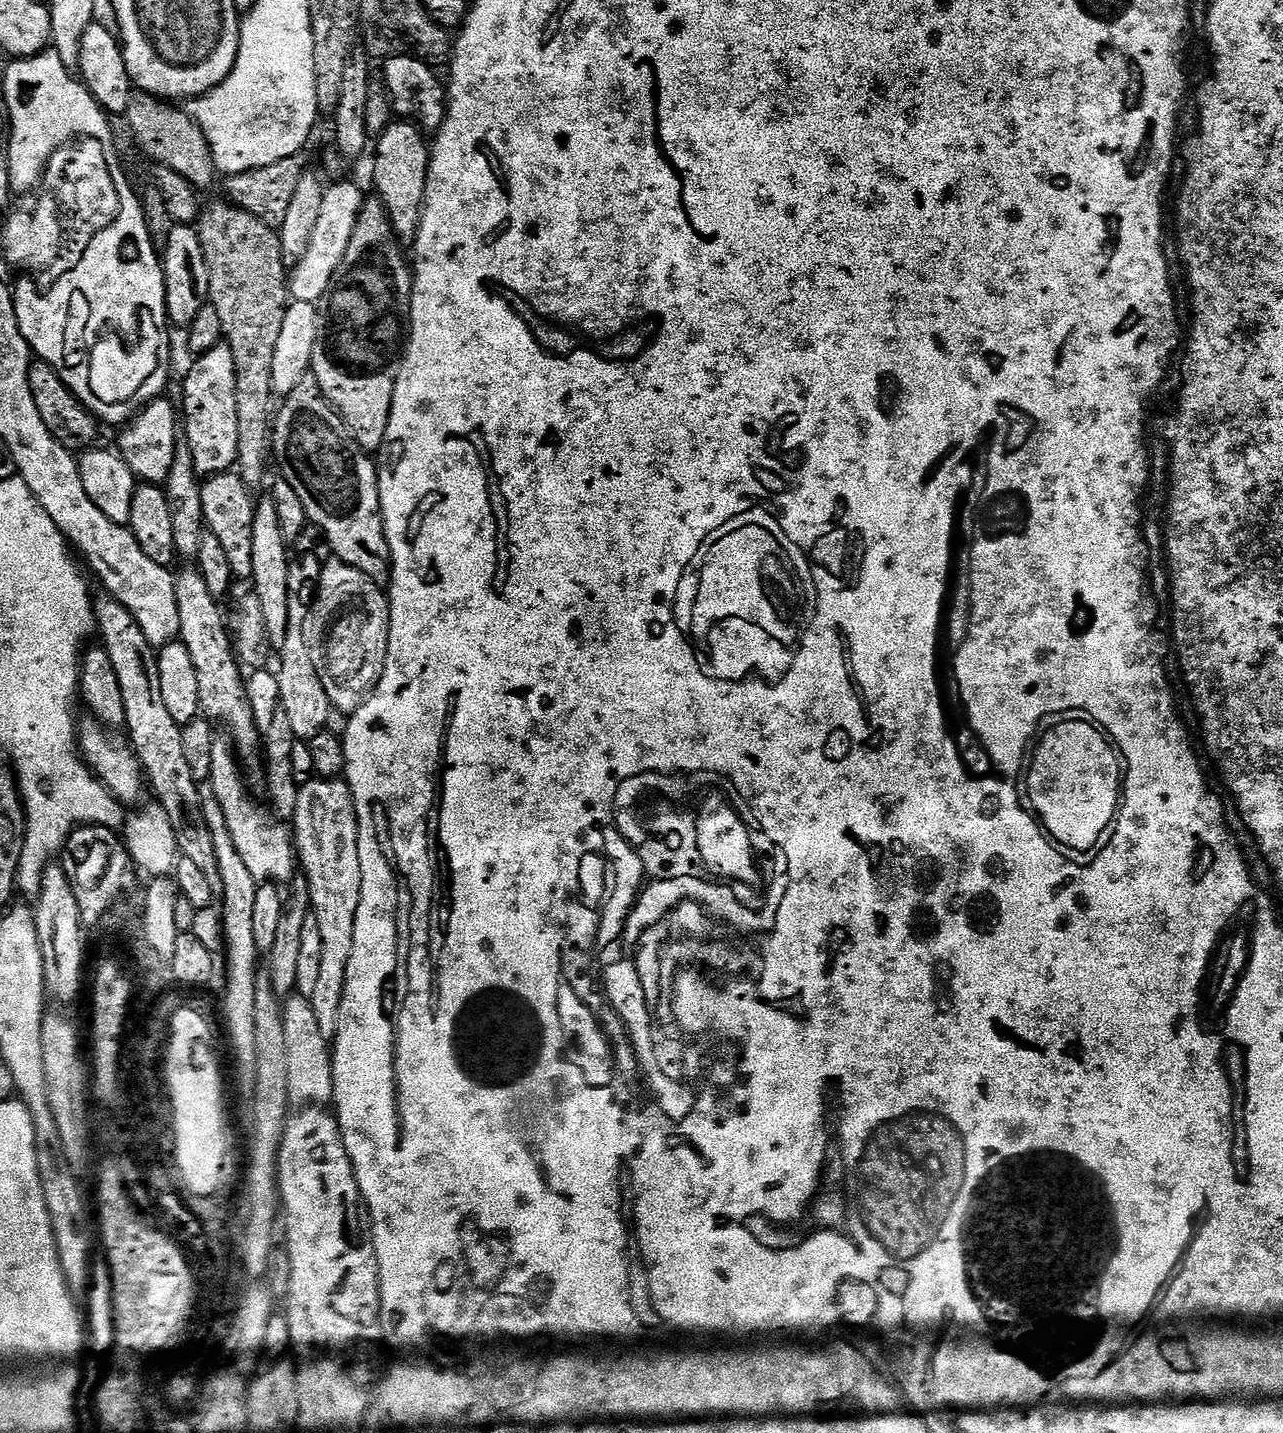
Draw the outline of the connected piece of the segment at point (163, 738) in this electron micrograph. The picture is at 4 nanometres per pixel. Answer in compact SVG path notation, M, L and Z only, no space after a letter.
M109 594L101 595L97 595L94 600L98 634L104 638L102 646L110 654L110 662L114 662L114 674L118 674L118 682L122 682L122 696L126 702L126 736L130 741L130 747L140 760L140 767L144 770L150 792L157 796L153 797L160 807L166 810L174 826L174 834L180 847L179 855L191 858L206 873L214 894L220 898L222 874L218 866L218 853L214 850L214 834L210 834L210 826L206 824L204 811L200 808L201 785L194 778L194 774L190 774L190 765L186 762L186 753L182 747L182 726L174 722L174 717L166 711L166 702L162 698L162 682L158 682L157 649L153 648L146 634L142 634L142 626L138 626L134 614L130 614L130 610L122 602Z

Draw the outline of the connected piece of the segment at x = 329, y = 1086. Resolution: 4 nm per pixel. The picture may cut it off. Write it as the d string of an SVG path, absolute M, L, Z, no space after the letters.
M293 994L284 1005L284 1025L286 1026L286 1050L290 1065L290 1101L296 1106L324 1106L334 1094L334 1074L332 1073L332 1048L326 1038L322 1038L322 1026L318 1026L318 1014L314 1012L311 999Z

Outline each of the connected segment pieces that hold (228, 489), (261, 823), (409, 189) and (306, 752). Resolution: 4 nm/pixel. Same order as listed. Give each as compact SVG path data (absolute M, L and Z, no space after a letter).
M239 471L220 472L216 476L207 477L201 483L202 510L204 511L204 523L207 531L222 542L226 549L226 558L230 558L230 570L237 581L251 581L254 570L254 518L256 517L257 501L252 500L253 489L244 483Z
M217 738L207 783L214 790L222 812L226 814L226 826L230 826L234 846L238 846L238 854L242 854L242 862L246 862L246 870L250 870L255 880L277 886L287 885L298 872L293 829L252 797L247 782L245 769L232 747L231 739Z
M400 118L395 122L389 123L388 128L380 136L380 141L375 141L376 165L372 168L372 176L376 179L378 198L386 206L390 222L394 226L397 236L401 241L415 241L420 230L420 219L424 213L424 195L426 194L426 182L428 181L428 161L430 159L430 144L426 139L425 133L419 124L407 119Z
M293 598L290 602L290 622L286 630L286 642L283 648L279 649L280 668L280 706L290 718L290 726L294 730L297 742L294 746L294 774L296 783L299 785L308 783L313 779L316 771L316 763L311 756L309 742L318 733L325 731L327 719L333 710L330 698L326 694L326 686L322 686L322 678L314 666L314 658L310 658L310 646L306 646L306 618L308 616L309 605L303 604L299 598Z

